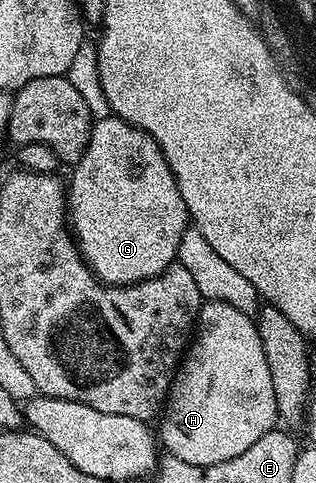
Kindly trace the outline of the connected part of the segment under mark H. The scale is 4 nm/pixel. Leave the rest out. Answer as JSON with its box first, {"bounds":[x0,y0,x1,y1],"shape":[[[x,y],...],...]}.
{"bounds":[157,301,279,466],"shape":[[[206,301],[199,310],[197,331],[167,391],[159,428],[157,424],[162,447],[181,462],[213,466],[245,454],[257,438],[265,438],[276,427],[279,419],[272,375],[256,321],[237,306]]]}

